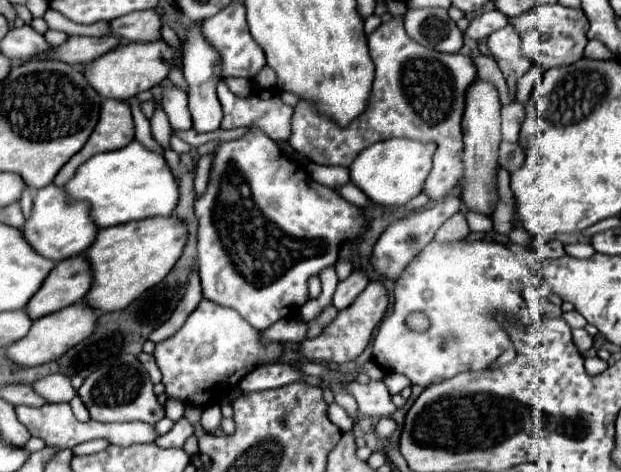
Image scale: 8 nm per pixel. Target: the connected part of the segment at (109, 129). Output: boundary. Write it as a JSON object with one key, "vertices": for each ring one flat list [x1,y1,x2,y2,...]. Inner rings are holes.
{"vertices":[[104,100,100,110,100,122,96,124,96,130,84,144,84,148,74,154,58,172,54,178,56,186,64,186,68,178,72,178,80,164,84,164,88,158,92,158,98,152,110,152,120,150,128,146,134,140,134,122,130,114,128,102,122,100],[124,104,126,104,126,120,124,120]]}

